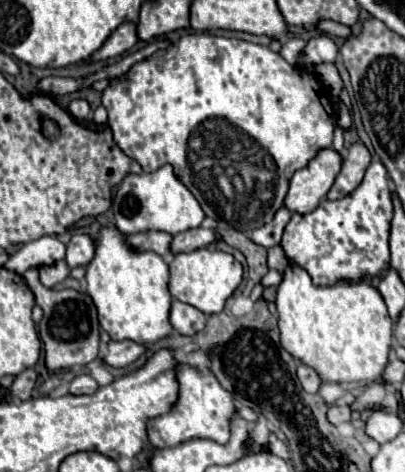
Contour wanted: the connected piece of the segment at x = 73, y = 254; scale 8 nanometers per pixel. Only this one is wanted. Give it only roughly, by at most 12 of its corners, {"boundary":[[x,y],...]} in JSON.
{"boundary":[[73,234],[67,248],[71,268],[85,266],[95,256],[95,238]]}

